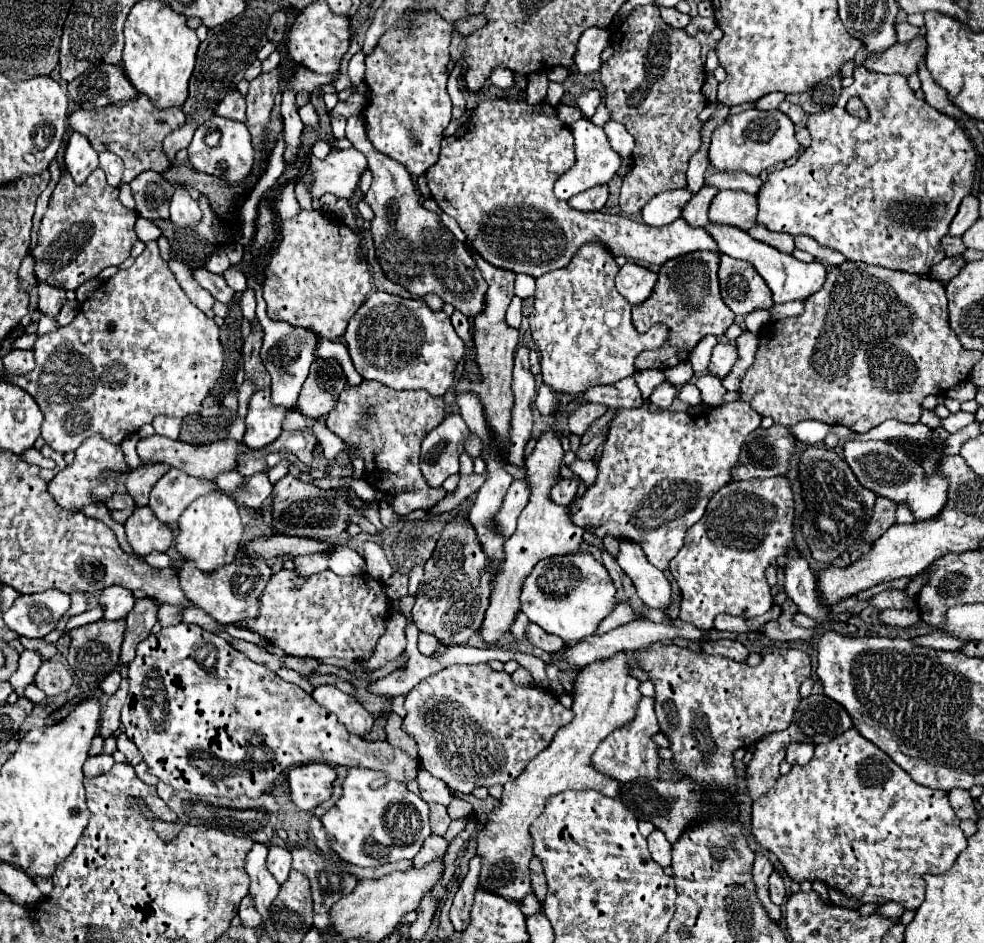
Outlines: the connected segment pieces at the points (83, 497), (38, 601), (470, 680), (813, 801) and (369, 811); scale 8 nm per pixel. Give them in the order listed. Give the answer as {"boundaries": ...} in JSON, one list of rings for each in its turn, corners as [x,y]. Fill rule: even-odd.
{"boundaries":[[[[91,435],[91,437],[85,439],[85,441],[79,445],[79,449],[75,451],[75,461],[73,461],[71,465],[67,465],[63,471],[59,471],[59,473],[53,477],[53,481],[49,483],[49,493],[51,493],[51,497],[53,497],[61,507],[65,507],[65,509],[69,509],[69,511],[81,509],[83,505],[89,505],[89,503],[97,503],[97,501],[109,499],[109,497],[115,493],[117,479],[99,481],[99,475],[101,475],[105,469],[111,469],[111,471],[127,471],[127,465],[125,465],[121,447],[107,443],[101,435]]],[[[49,589],[41,593],[21,595],[3,613],[3,619],[19,635],[29,639],[43,639],[57,627],[69,607],[71,599],[67,593]]],[[[487,663],[451,665],[421,683],[417,683],[405,699],[407,715],[403,729],[415,737],[421,767],[441,779],[449,789],[469,795],[475,787],[505,785],[519,777],[527,763],[553,741],[557,729],[573,719],[573,711],[565,709],[559,699],[545,687],[515,685],[505,671],[493,671]]],[[[853,727],[847,729],[843,735],[831,739],[829,743],[817,745],[815,747],[815,757],[811,759],[811,763],[807,765],[793,765],[791,771],[787,775],[781,775],[775,785],[771,787],[771,791],[767,791],[761,799],[753,801],[751,807],[751,839],[761,847],[771,851],[779,863],[783,865],[783,871],[797,883],[801,881],[823,881],[829,889],[837,889],[861,903],[889,903],[895,901],[899,903],[903,909],[907,911],[915,911],[921,903],[923,903],[923,875],[925,873],[943,873],[947,869],[951,869],[951,865],[955,863],[957,855],[961,851],[965,851],[967,847],[967,839],[959,827],[961,821],[957,821],[957,815],[953,811],[953,807],[949,805],[949,799],[945,791],[939,789],[929,789],[923,787],[919,783],[915,783],[899,765],[891,763],[889,755],[879,751],[879,747],[875,747],[873,743],[867,743],[859,731],[855,731]]],[[[349,769],[343,793],[337,803],[321,817],[325,831],[337,841],[331,849],[347,863],[359,867],[379,867],[399,859],[413,859],[423,847],[429,831],[429,807],[405,785],[389,781],[383,773]]]]}

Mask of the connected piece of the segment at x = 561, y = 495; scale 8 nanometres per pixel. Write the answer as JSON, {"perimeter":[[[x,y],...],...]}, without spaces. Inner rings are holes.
{"perimeter":[[[561,479],[561,483],[555,483],[551,489],[551,501],[559,505],[569,505],[571,499],[577,495],[577,481],[575,479]]]}

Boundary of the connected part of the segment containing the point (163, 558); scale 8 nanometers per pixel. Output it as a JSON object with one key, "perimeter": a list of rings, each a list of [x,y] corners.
{"perimeter":[[[151,551],[145,561],[151,565],[151,567],[157,567],[157,569],[163,569],[163,567],[169,567],[171,565],[171,559],[167,553],[159,553],[159,551]]]}

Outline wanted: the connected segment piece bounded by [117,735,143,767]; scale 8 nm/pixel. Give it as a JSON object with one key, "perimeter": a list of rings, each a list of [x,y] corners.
{"perimeter":[[[119,735],[117,737],[117,749],[129,759],[129,763],[135,767],[143,757],[141,757],[141,753],[139,753],[139,749],[137,749],[137,745],[127,737],[127,735]]]}

